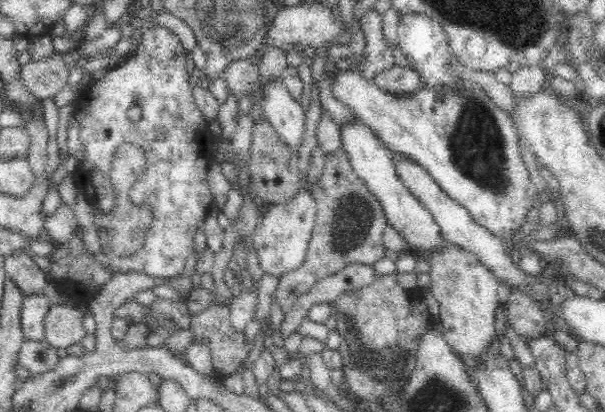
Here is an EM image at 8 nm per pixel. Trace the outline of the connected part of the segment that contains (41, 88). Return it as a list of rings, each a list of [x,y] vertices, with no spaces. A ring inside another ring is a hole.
[[[58,52],[50,58],[20,66],[20,79],[39,101],[54,98],[67,85],[68,75],[69,67],[64,65],[63,54]]]

